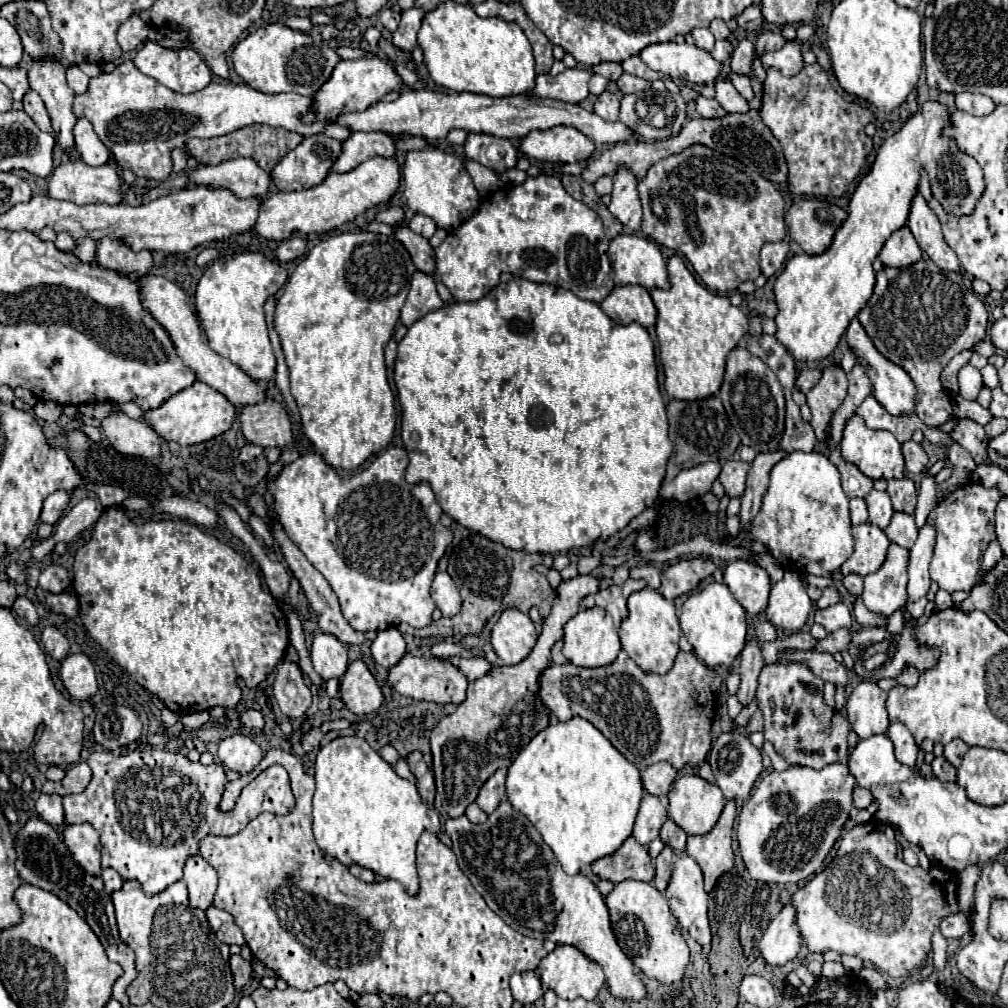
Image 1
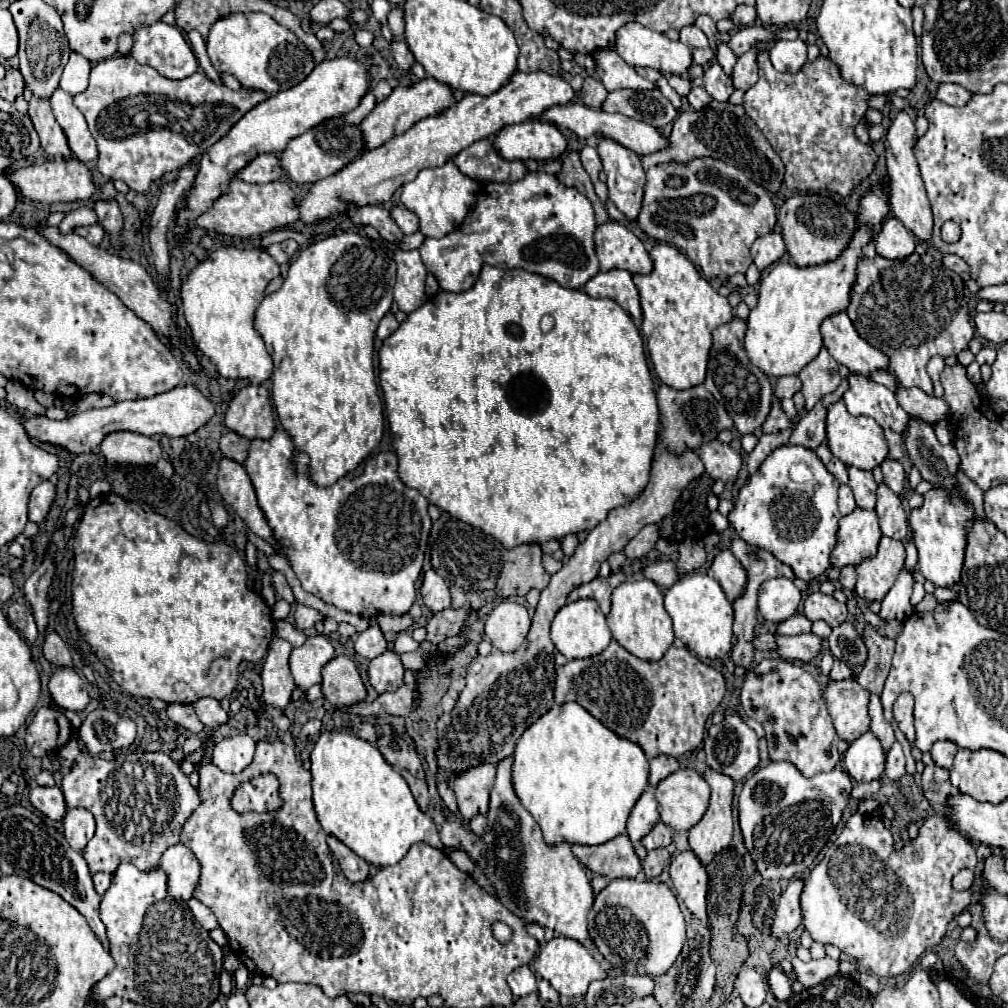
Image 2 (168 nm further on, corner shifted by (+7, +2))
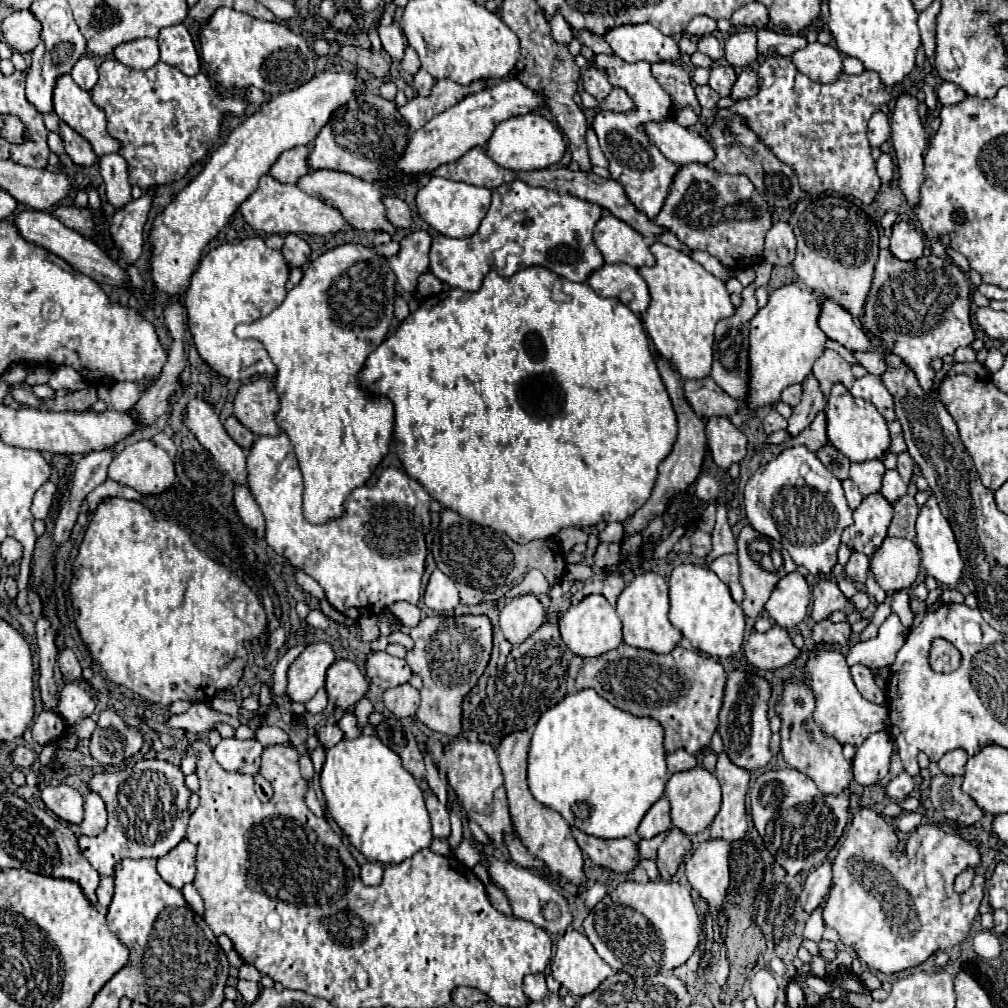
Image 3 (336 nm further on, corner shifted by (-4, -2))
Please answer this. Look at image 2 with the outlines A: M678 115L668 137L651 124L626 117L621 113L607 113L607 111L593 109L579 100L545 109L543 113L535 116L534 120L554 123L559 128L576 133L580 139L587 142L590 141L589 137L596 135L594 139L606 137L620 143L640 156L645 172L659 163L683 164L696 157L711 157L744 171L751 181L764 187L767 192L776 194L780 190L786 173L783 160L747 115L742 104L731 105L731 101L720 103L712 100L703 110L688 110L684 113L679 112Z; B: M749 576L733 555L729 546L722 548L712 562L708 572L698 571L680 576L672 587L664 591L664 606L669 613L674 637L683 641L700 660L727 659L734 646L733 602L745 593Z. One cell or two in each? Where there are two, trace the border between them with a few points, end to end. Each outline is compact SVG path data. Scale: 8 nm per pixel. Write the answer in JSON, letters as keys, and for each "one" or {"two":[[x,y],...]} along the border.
{"A":{"two":[[668,137],[666,145],[651,153],[640,156]]},"B":{"two":[[708,572],[721,587],[726,598],[731,603]]}}

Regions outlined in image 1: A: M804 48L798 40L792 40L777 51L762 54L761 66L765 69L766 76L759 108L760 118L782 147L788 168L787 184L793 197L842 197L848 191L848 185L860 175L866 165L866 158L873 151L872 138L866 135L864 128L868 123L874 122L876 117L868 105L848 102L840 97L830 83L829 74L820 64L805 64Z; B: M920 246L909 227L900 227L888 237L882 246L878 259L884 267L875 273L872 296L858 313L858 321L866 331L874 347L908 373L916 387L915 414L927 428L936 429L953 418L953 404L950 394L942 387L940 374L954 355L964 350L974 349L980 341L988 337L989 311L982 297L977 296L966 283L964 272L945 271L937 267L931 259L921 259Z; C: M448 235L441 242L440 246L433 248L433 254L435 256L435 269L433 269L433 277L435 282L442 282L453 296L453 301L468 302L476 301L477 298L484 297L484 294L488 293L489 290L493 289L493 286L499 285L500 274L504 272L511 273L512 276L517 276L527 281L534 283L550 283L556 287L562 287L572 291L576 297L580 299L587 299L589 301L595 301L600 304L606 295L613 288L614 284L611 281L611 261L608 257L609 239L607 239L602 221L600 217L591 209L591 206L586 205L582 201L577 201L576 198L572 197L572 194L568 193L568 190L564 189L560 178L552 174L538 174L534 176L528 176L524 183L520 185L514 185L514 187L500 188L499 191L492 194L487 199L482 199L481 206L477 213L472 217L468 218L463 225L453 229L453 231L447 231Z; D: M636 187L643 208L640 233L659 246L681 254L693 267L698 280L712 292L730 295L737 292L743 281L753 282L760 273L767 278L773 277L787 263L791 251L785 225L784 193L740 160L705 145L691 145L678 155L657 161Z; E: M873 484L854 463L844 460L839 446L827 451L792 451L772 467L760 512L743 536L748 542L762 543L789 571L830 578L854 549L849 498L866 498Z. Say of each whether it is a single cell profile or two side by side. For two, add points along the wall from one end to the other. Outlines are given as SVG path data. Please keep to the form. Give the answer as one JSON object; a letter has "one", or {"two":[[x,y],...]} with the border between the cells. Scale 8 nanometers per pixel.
{"A":{"two":[[805,64],[792,76],[785,76],[772,66],[765,70]]},"B":{"two":[[921,259],[901,267],[884,266]]},"C":"one","D":{"two":[[787,239],[768,241],[759,249],[758,269],[760,272]]},"E":{"two":[[826,451],[827,458],[839,473],[842,490],[849,497]]}}

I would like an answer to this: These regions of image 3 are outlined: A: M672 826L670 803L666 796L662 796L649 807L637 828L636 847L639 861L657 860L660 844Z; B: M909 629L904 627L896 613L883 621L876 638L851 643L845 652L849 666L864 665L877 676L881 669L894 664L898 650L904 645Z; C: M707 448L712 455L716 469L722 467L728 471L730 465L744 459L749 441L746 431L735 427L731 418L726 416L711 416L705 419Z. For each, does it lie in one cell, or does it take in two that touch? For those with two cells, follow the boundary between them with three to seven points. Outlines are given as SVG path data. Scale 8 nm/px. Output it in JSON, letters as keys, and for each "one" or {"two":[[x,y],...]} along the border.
{"A":{"two":[[666,832],[660,832],[650,838],[636,838]]},"B":"one","C":"one"}

